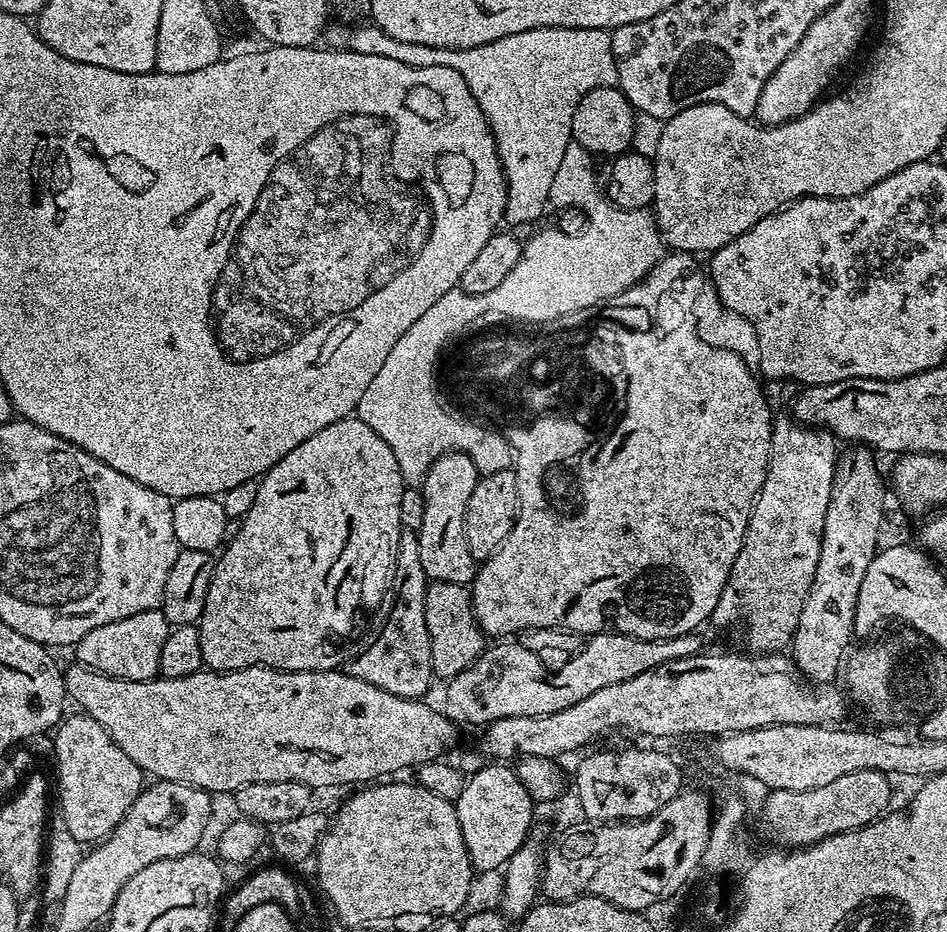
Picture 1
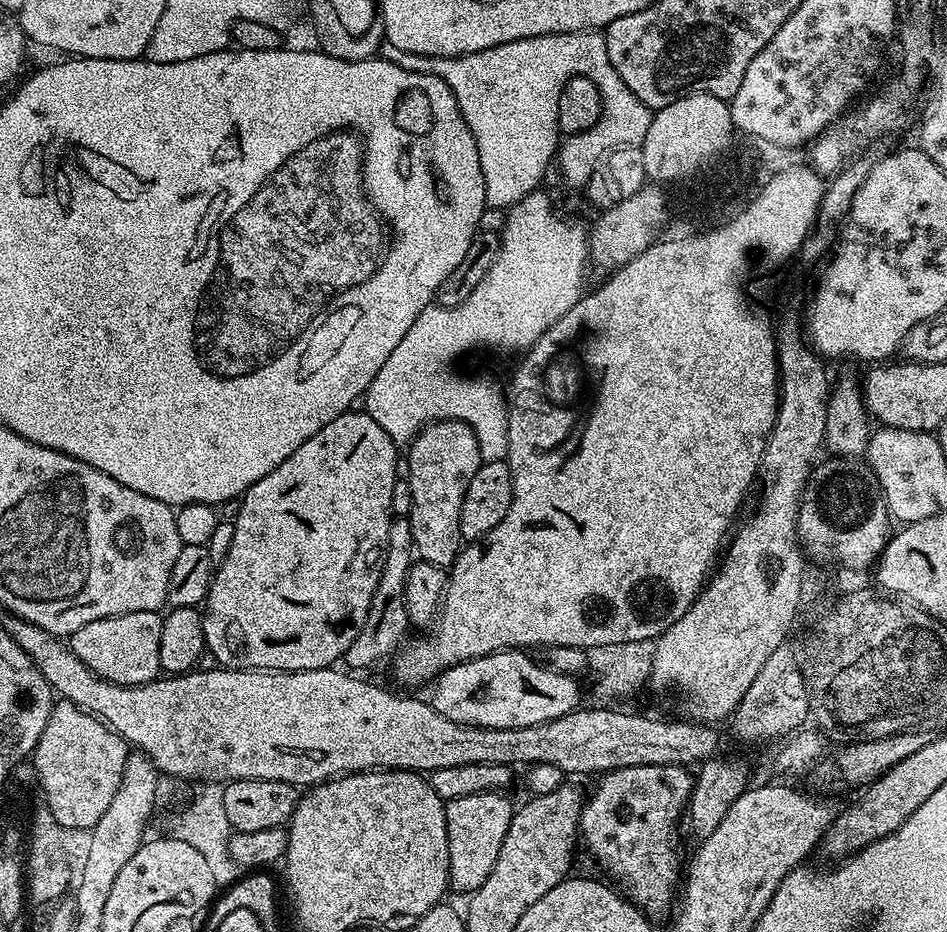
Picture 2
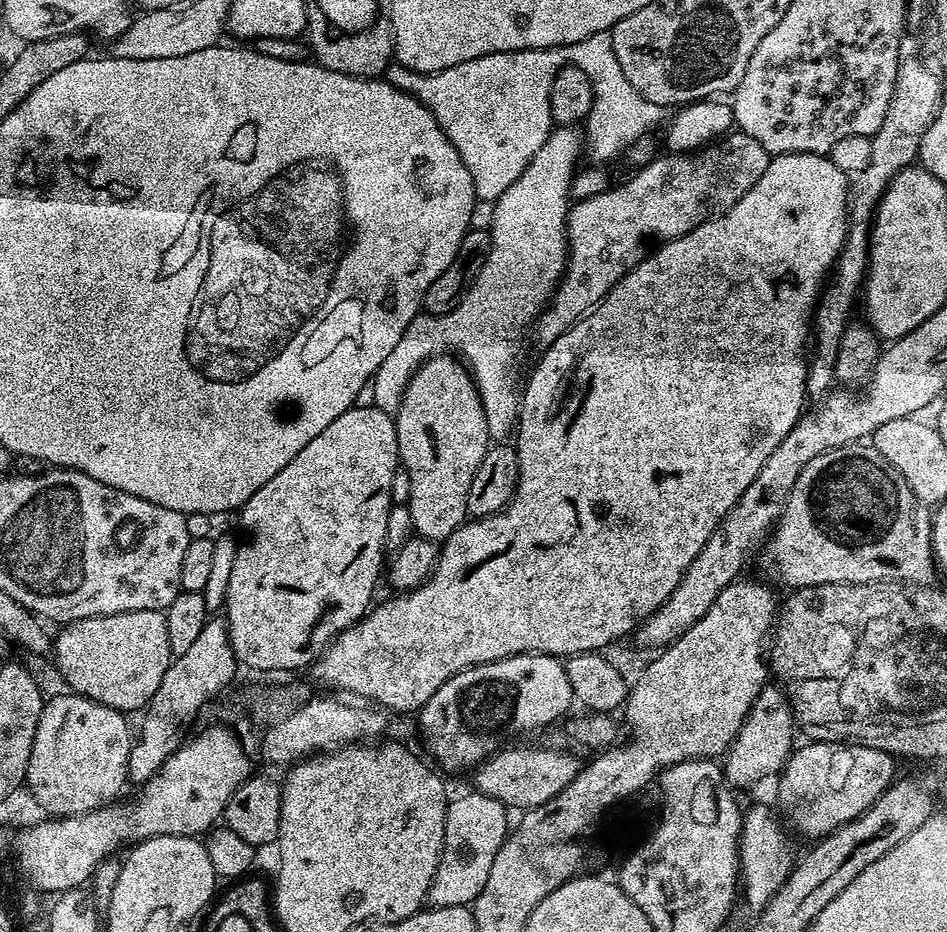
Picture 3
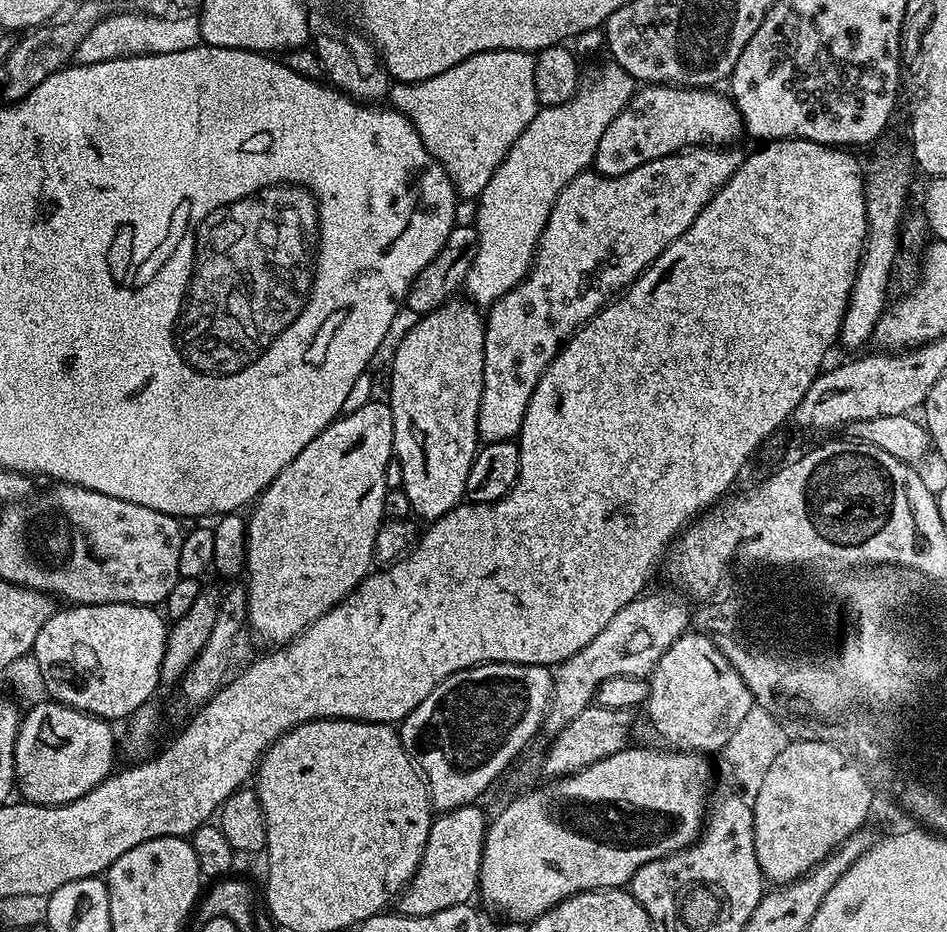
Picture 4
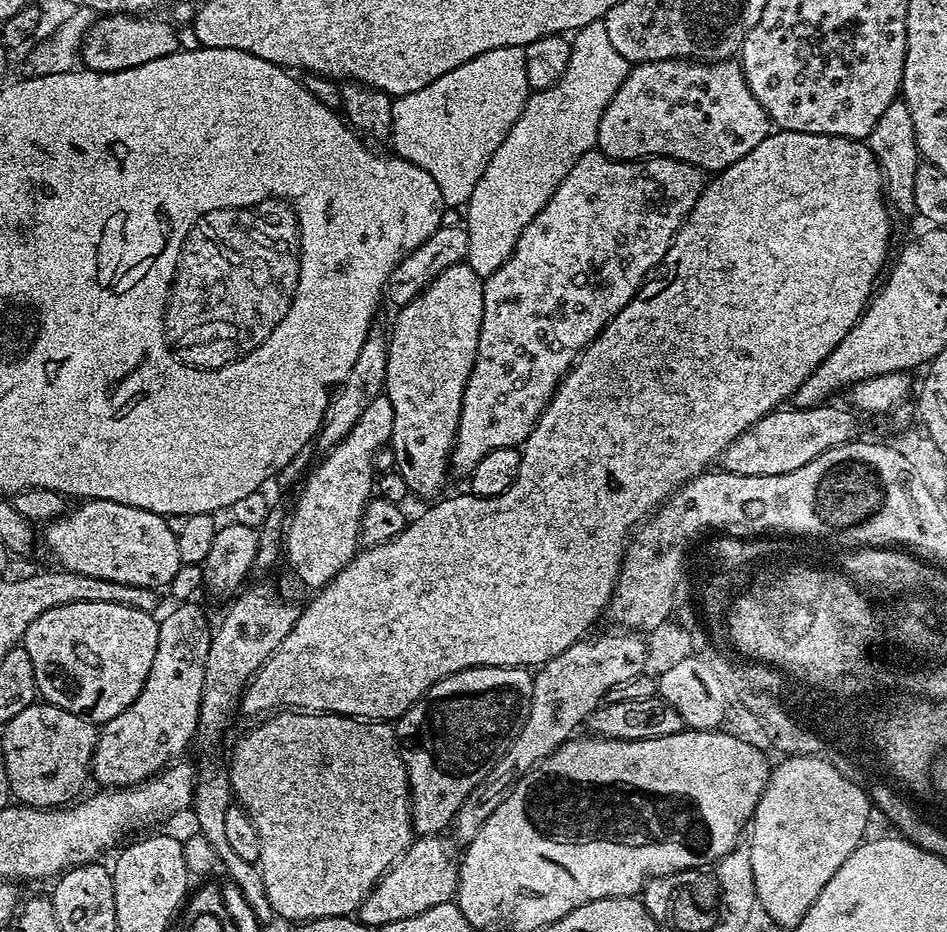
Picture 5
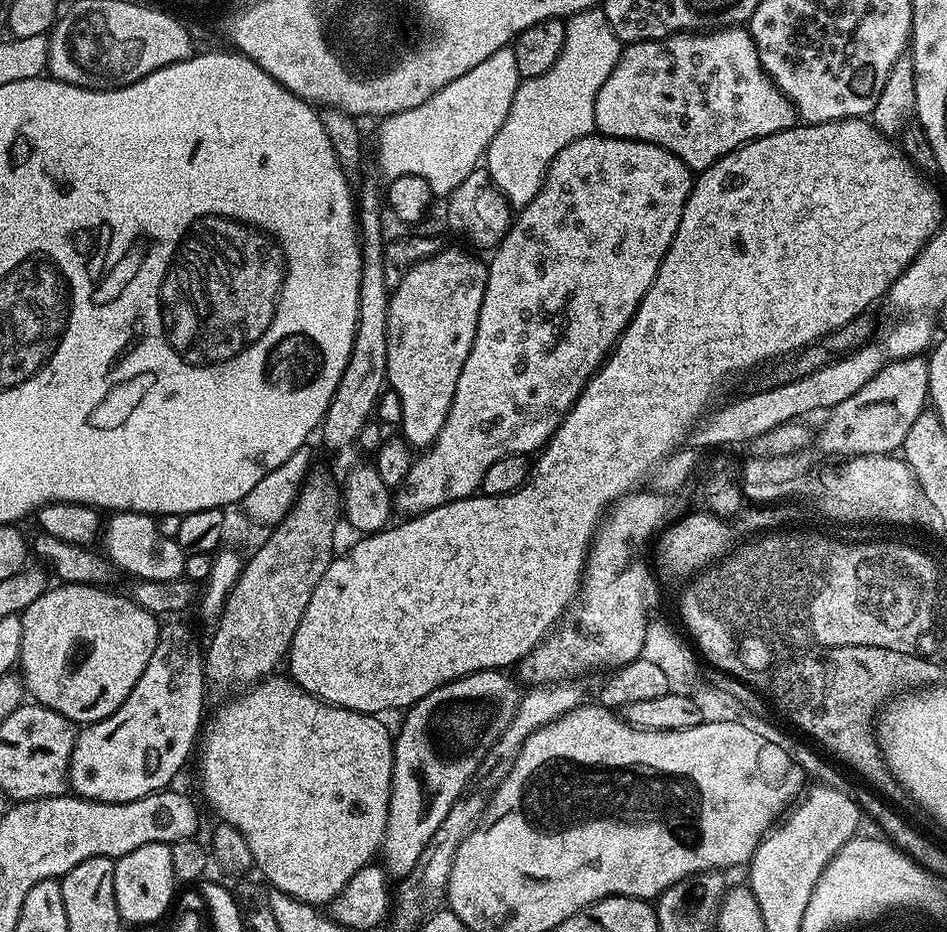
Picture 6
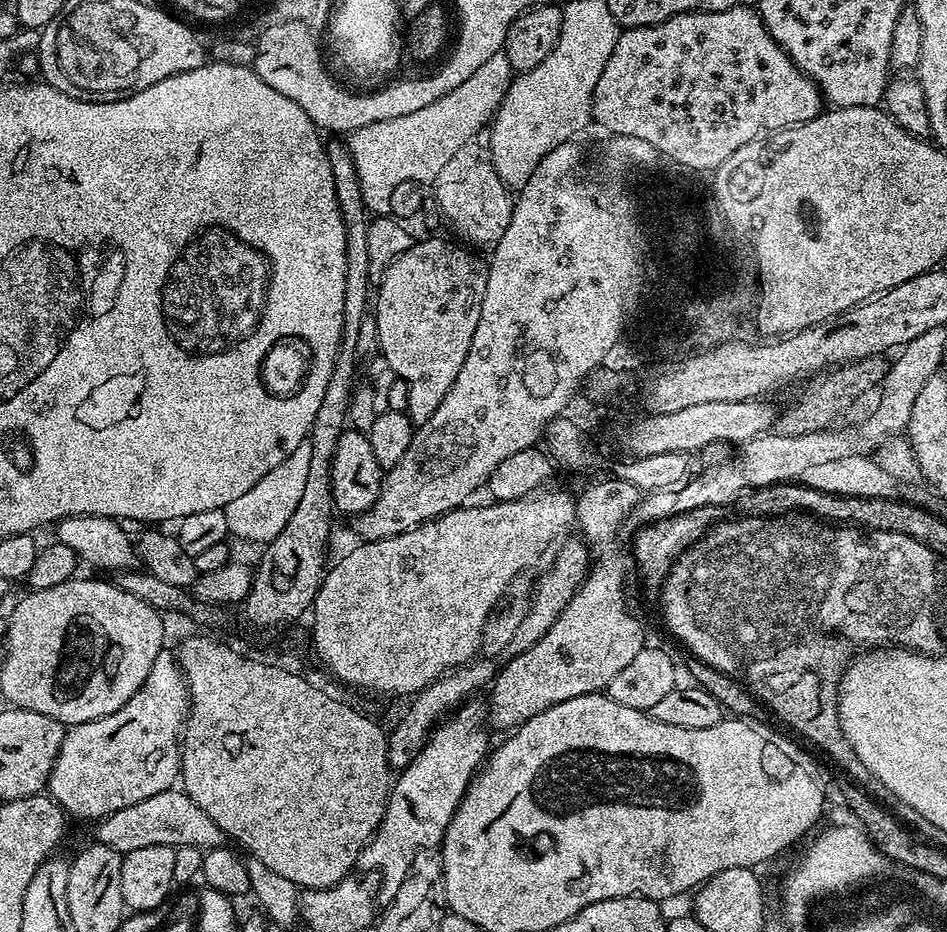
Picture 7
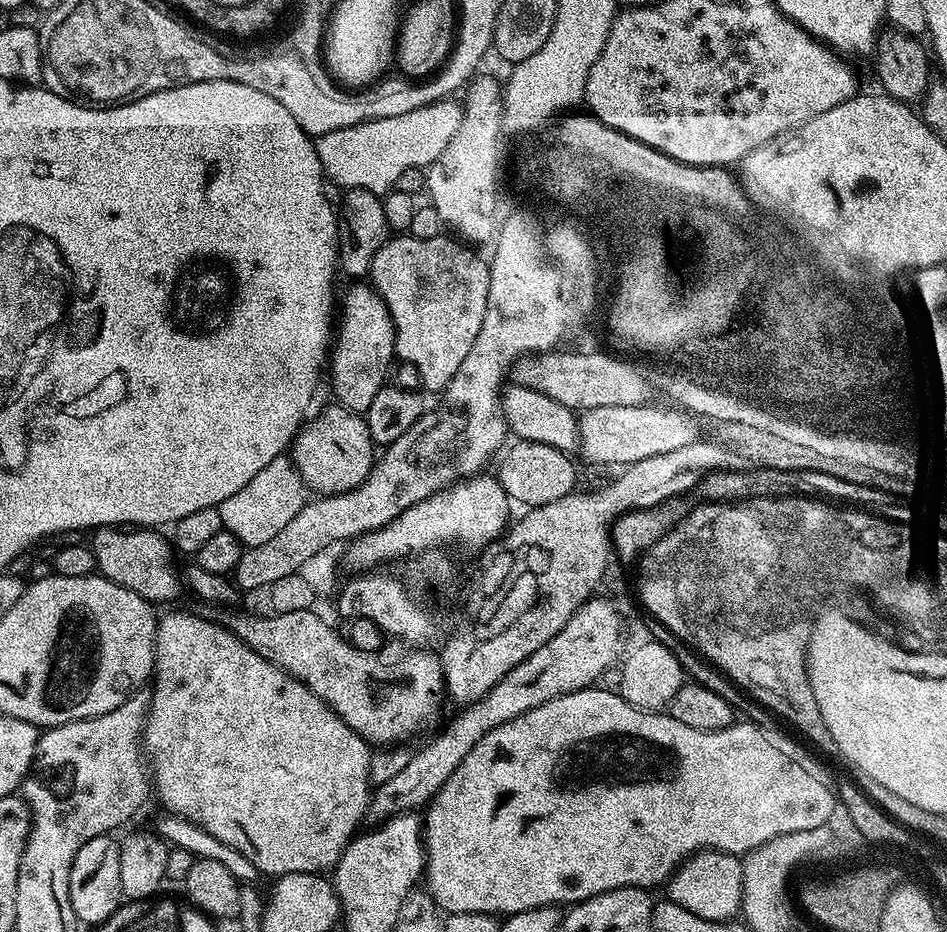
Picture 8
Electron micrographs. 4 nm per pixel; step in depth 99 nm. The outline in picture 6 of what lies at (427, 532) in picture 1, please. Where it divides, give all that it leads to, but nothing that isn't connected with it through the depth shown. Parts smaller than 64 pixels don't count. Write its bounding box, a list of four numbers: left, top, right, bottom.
[387,247,488,449]

